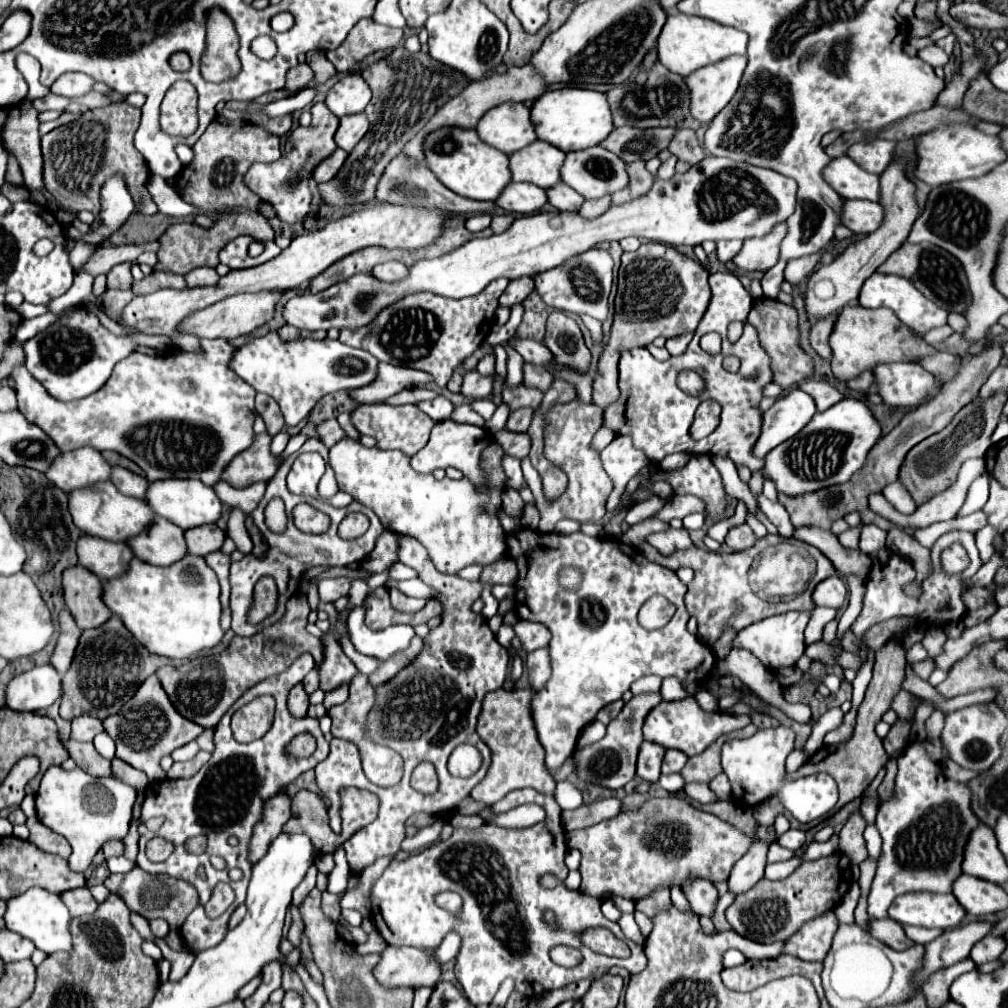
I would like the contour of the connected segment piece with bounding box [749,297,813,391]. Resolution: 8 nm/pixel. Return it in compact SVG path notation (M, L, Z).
M759 297L753 301L749 323L757 329L761 347L771 357L771 371L773 371L773 383L783 387L785 391L791 389L795 383L807 379L813 373L813 361L809 355L803 353L799 347L799 331L797 331L797 311L791 305L785 305L777 299Z

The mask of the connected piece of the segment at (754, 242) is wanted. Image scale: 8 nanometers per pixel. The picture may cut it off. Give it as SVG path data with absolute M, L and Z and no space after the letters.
M779 223L769 235L761 239L747 239L741 251L731 259L741 271L767 271L779 259L779 243L787 233L787 225Z

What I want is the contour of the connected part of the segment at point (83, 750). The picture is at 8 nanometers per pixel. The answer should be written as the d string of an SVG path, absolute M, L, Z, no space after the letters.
M59 737L59 741L63 743L63 747L69 751L69 757L77 763L77 767L81 767L83 771L87 771L89 775L99 775L99 777L111 777L111 761L103 759L93 743L79 743L79 741L73 741L73 739L67 739L63 741Z

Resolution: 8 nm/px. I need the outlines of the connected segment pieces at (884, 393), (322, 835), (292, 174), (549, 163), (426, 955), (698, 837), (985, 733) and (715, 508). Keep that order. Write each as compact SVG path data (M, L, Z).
M885 363L875 367L873 379L885 405L915 405L935 389L935 379L917 363Z
M301 789L291 803L291 819L283 825L283 833L305 833L313 845L313 857L333 855L341 845L339 835L329 827L325 801L319 793Z
M315 103L313 105L313 123L309 127L297 127L295 131L291 131L287 145L285 145L285 153L279 161L275 161L275 163L255 163L255 165L249 167L249 171L245 175L245 183L263 201L267 201L275 207L281 221L295 223L295 221L301 221L307 215L309 203L311 203L311 193L309 193L307 181L311 179L313 169L337 149L337 145L333 141L337 125L339 125L339 119L333 113L329 113L327 105Z
M541 139L509 155L511 179L527 181L541 189L549 189L559 183L559 167L563 165L565 153Z
M387 947L373 969L379 985L395 987L433 987L441 975L441 965L433 961L433 949Z
M663 797L663 799L647 799L639 809L635 811L621 811L619 815L601 821L585 831L571 831L567 833L567 845L581 851L581 891L593 897L603 899L605 895L611 897L623 897L631 901L639 901L645 897L651 897L655 889L667 887L671 889L677 885L683 889L687 881L693 879L709 879L711 883L727 881L731 867L745 855L753 839L743 835L733 825L721 821L715 815L709 815L705 811L699 811L691 807L681 797Z
M979 703L969 705L945 715L945 727L941 731L941 741L949 759L977 773L987 771L1001 757L1001 735L1007 727L1007 715L997 703Z
M693 455L683 469L671 471L667 481L673 487L673 495L691 493L703 499L707 505L707 517L723 513L727 493L709 455Z

